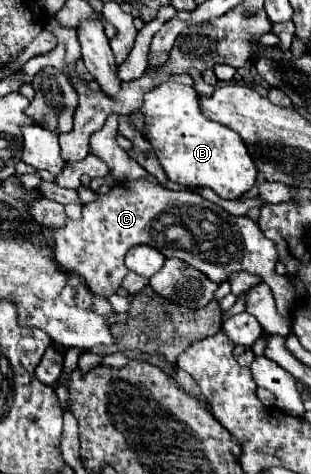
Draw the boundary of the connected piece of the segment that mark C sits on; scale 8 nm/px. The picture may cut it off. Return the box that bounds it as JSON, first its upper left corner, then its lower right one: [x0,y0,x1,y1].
[54,178,294,318]

